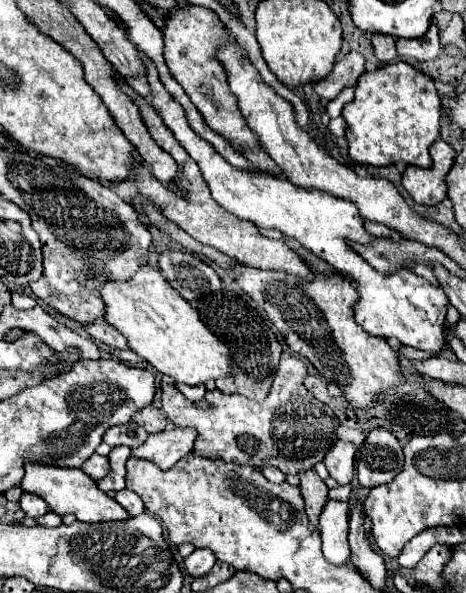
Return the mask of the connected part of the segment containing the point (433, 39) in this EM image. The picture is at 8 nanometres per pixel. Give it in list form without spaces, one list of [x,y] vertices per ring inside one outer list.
[[[432,23],[426,31],[426,37],[420,39],[398,39],[396,49],[400,57],[410,57],[416,61],[432,61],[440,51],[438,27]]]

